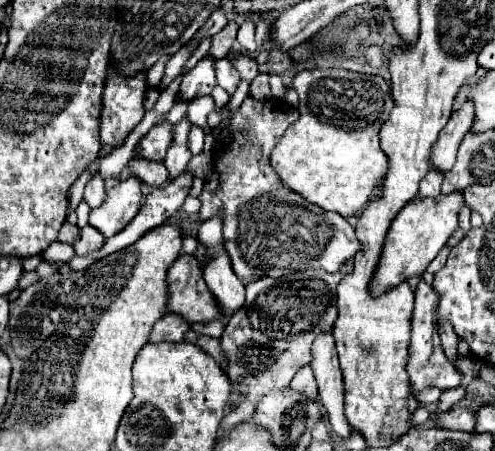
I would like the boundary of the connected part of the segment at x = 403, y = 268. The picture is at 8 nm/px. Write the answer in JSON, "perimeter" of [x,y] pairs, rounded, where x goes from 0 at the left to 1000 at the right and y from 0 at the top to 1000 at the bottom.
{"perimeter":[[[915,424],[915,432],[883,432],[875,441],[830,441],[786,503],[786,525],[778,530],[778,548],[754,619],[754,650],[774,650],[782,636],[798,636],[814,619],[851,610],[859,592],[883,570],[883,561],[899,548],[907,525],[927,508],[923,481],[935,455],[935,424]]]}

